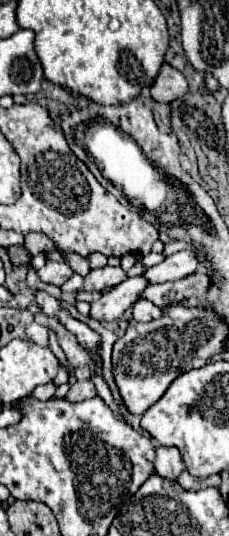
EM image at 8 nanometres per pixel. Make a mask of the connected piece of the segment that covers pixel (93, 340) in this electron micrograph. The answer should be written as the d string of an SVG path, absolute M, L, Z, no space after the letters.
M65 310L65 320L61 320L61 322L63 322L63 326L65 326L67 330L71 330L71 332L77 336L77 340L79 340L81 346L85 346L85 348L89 348L89 350L97 350L97 346L99 346L99 336L97 336L87 324L75 320L67 310Z

